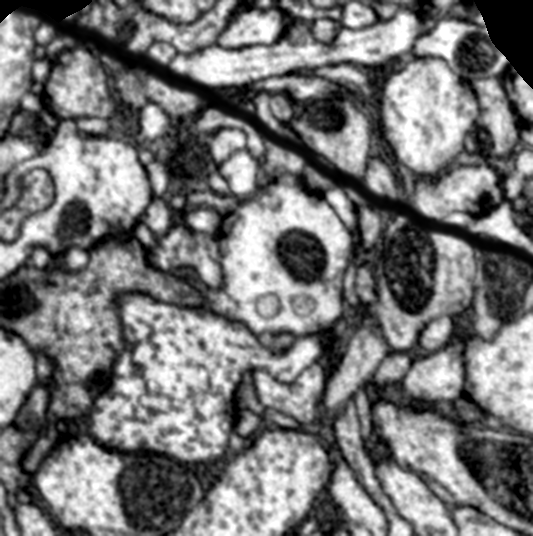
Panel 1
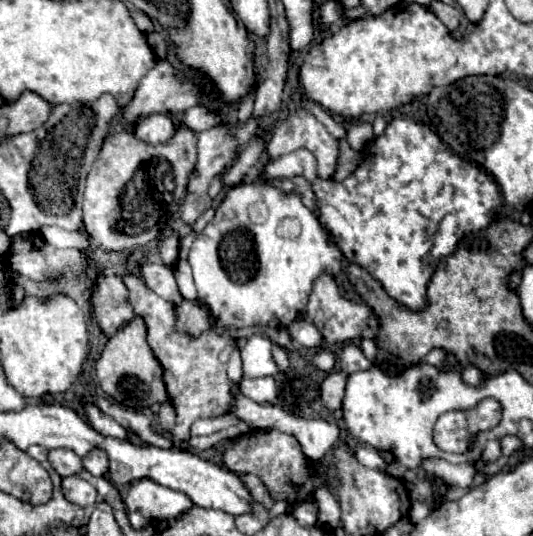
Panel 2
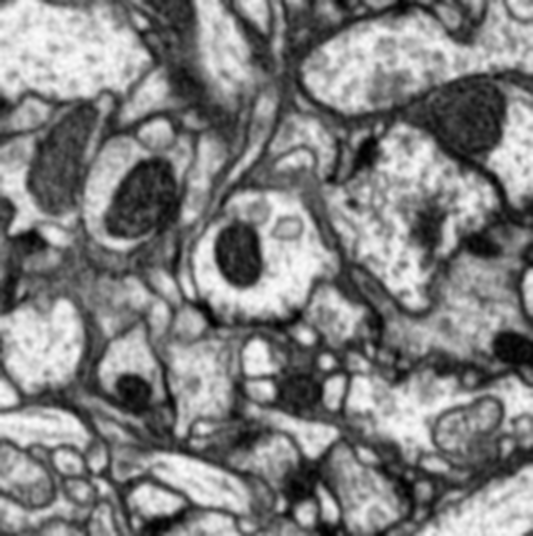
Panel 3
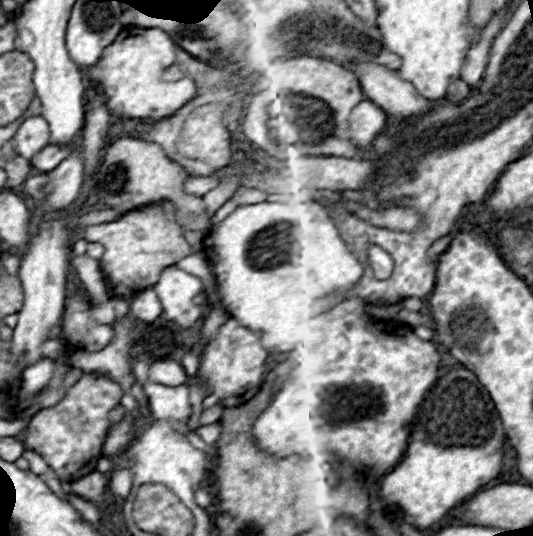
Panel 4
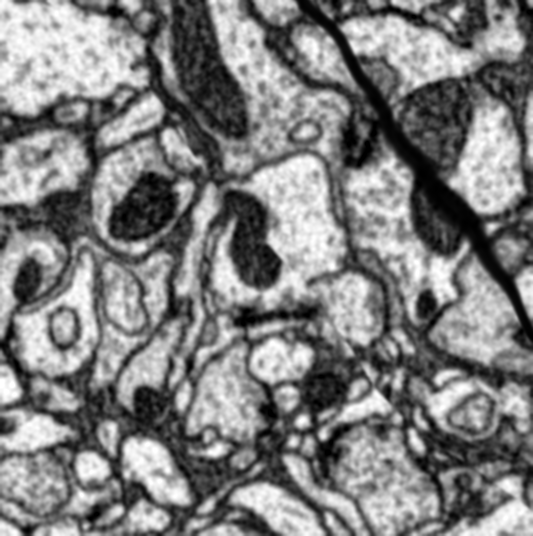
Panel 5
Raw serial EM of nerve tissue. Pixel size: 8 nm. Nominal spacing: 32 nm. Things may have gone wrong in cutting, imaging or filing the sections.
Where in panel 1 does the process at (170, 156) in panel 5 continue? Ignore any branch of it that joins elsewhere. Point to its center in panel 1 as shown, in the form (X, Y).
(439, 330)

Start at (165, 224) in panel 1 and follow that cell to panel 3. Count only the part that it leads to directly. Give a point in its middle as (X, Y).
(356, 362)

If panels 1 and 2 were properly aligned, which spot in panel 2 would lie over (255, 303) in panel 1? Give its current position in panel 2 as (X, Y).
(299, 236)

